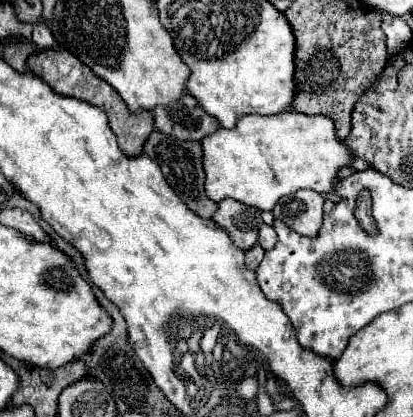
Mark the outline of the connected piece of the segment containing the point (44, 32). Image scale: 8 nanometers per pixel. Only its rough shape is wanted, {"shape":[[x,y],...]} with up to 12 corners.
{"shape":[[44,23],[34,25],[32,41],[38,49],[54,47],[54,37]]}

